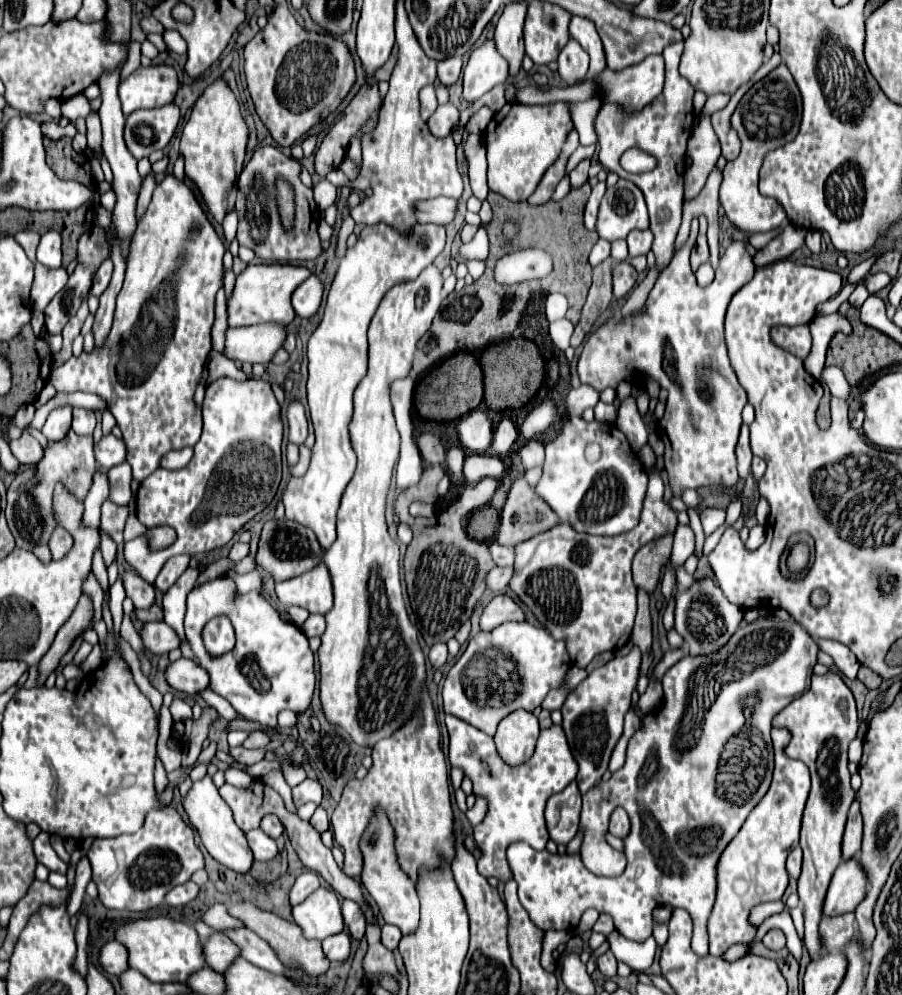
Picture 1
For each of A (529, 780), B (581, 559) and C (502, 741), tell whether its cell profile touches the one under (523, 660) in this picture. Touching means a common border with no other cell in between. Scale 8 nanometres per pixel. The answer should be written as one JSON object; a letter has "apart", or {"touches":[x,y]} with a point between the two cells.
{"A":{"touches":[470,724]},"B":{"touches":[558,639]},"C":{"touches":[509,714]}}

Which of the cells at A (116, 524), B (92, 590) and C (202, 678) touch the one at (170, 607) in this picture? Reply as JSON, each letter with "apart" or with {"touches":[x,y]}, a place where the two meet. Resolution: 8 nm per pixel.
{"A":"apart","B":"apart","C":{"touches":[189,659]}}

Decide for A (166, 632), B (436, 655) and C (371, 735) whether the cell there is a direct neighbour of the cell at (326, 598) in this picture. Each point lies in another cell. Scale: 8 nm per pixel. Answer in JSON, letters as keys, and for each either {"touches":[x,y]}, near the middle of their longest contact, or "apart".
{"A":"apart","B":"apart","C":{"touches":[331,585]}}

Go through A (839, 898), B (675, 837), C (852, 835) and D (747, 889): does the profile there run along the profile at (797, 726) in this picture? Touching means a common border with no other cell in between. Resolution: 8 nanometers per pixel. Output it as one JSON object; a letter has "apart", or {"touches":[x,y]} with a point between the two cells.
{"A":{"touches":[828,887]},"B":{"touches":[792,699]},"C":{"touches":[843,829]},"D":{"touches":[809,775]}}

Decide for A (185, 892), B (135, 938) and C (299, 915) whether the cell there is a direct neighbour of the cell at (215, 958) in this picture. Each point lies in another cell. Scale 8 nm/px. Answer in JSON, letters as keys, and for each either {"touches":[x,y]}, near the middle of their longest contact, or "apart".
{"A":"apart","B":{"touches":[204,954]},"C":"apart"}

